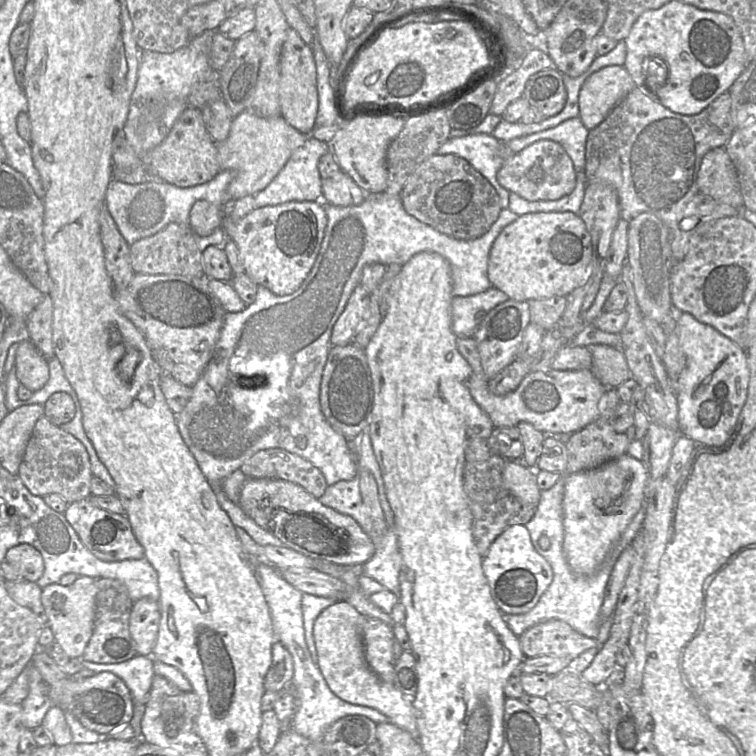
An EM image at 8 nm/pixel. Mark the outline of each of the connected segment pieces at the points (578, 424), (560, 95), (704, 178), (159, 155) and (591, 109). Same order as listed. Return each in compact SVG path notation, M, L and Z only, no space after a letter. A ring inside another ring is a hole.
M458 337L457 348L472 368L472 374L467 382L470 393L475 402L487 413L494 427L514 427L520 422L528 422L546 435L569 436L586 427L598 416L598 403L601 396L606 389L615 389L605 387L596 378L591 369L555 370L550 368L548 370L530 372L514 391L503 396L495 395L489 390L488 382L490 379L486 377L483 370L480 354L474 338Z
M553 66L533 74L525 85L523 97L545 117L556 115L565 106L567 91L562 75Z
M724 147L705 153L697 172L698 192L734 208L744 208L737 172Z
M193 106L181 113L166 138L143 161L150 163L163 181L182 188L208 182L221 171L216 143L206 129L201 110Z
M610 65L597 70L582 84L578 117L588 130L595 128L634 87L624 66Z

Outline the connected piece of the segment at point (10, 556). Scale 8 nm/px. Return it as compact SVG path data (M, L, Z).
M27 543L8 549L5 561L16 567L23 579L29 582L36 582L44 572L44 561L41 553Z

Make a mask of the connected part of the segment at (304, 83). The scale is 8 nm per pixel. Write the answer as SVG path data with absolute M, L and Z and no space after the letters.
M288 28L280 56L279 103L281 117L296 130L311 136L318 112L317 72L311 47Z

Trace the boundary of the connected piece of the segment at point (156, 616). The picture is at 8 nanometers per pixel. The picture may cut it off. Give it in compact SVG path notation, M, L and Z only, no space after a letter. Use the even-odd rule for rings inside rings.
M149 598L134 601L130 613L129 631L137 655L152 655L158 637L160 617L159 602Z

